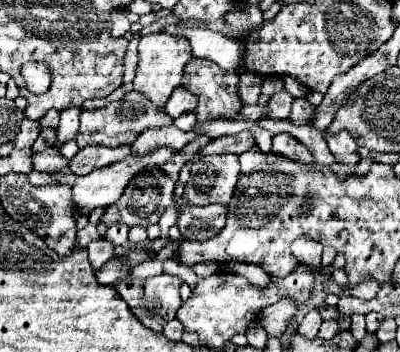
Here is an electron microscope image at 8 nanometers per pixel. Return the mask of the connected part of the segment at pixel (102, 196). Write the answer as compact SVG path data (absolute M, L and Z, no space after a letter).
M163 147L163 149L157 149L155 153L149 153L147 157L129 155L123 161L117 161L113 165L107 165L103 169L95 169L93 173L77 177L77 183L73 187L73 201L75 201L77 211L79 213L91 213L95 207L113 205L123 195L123 189L129 185L129 181L131 181L131 177L135 177L135 173L139 173L143 169L157 169L157 167L165 165L171 157L173 157L173 151L167 149L167 147Z

